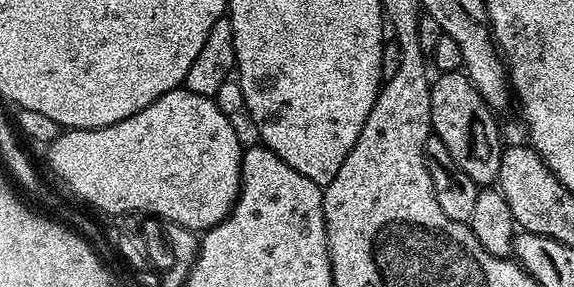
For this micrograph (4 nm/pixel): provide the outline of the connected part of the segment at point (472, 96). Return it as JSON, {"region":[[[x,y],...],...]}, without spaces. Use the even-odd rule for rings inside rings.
{"region":[[[464,70],[442,71],[436,77],[438,79],[432,80],[429,89],[432,134],[438,135],[443,145],[447,145],[447,153],[451,153],[455,165],[463,169],[463,173],[467,173],[471,181],[478,185],[496,184],[503,150],[501,131],[497,128],[498,116],[493,108],[483,101],[473,82],[465,76]]]}

